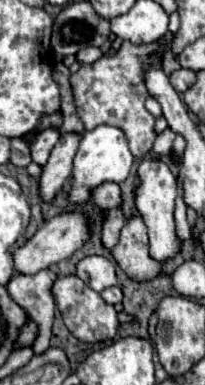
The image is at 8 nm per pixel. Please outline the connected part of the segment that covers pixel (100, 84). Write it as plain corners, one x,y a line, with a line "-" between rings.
124,41
114,57
102,55
98,61
90,65
82,65
78,73
70,77
76,113
82,119
84,127
86,129
94,129
98,125
120,127
128,139
132,155
138,159
142,159
152,149
152,143
156,139
154,133
156,119
144,109
144,101
148,97
144,85
144,71
150,63
152,67
162,65
162,57
158,55
158,45
152,43
152,45
134,47
132,43

